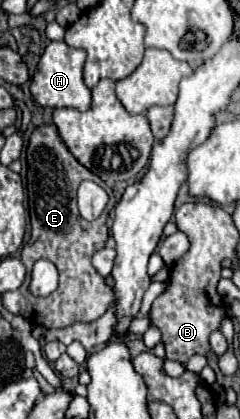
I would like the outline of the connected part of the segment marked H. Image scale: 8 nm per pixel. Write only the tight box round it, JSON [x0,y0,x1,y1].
[30,41,90,111]

